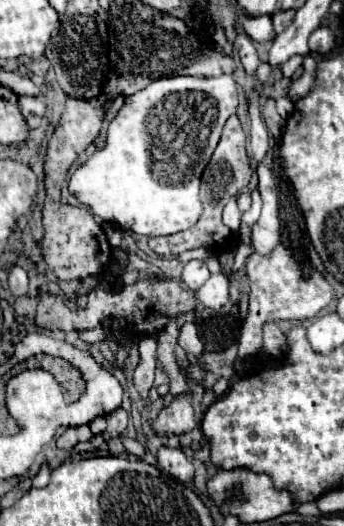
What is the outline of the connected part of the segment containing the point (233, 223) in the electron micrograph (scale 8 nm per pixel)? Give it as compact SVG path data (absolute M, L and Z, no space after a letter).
M231 197L229 203L227 203L225 209L223 209L223 223L225 223L227 227L231 227L233 231L237 231L237 229L239 229L239 223L241 223L241 211L239 211L235 199L237 199L237 197Z

